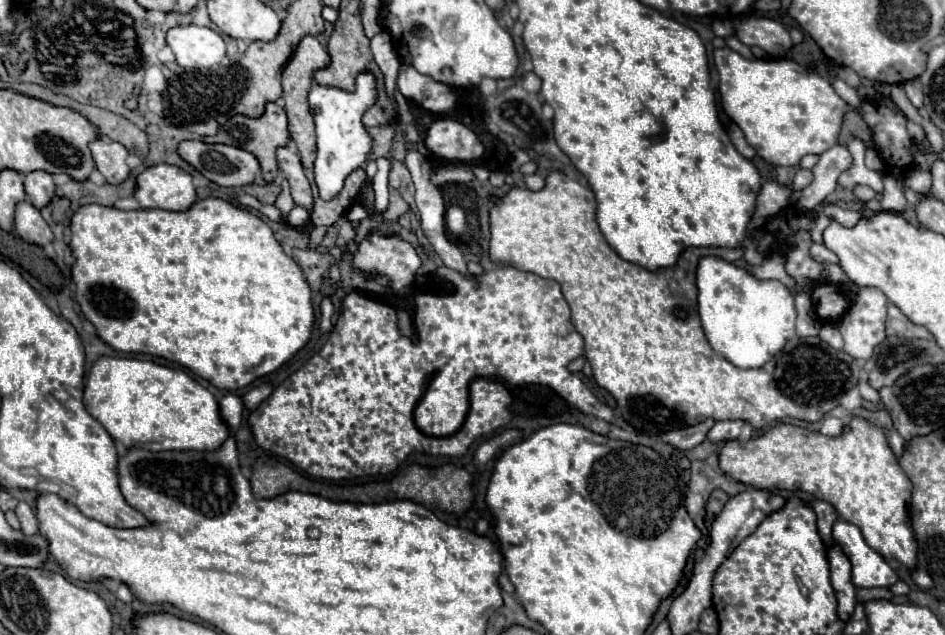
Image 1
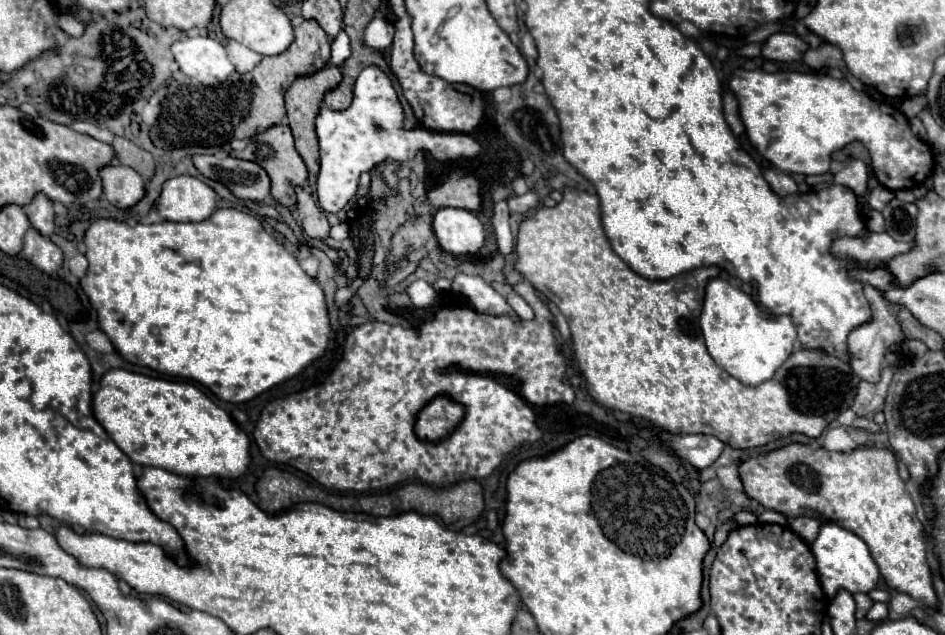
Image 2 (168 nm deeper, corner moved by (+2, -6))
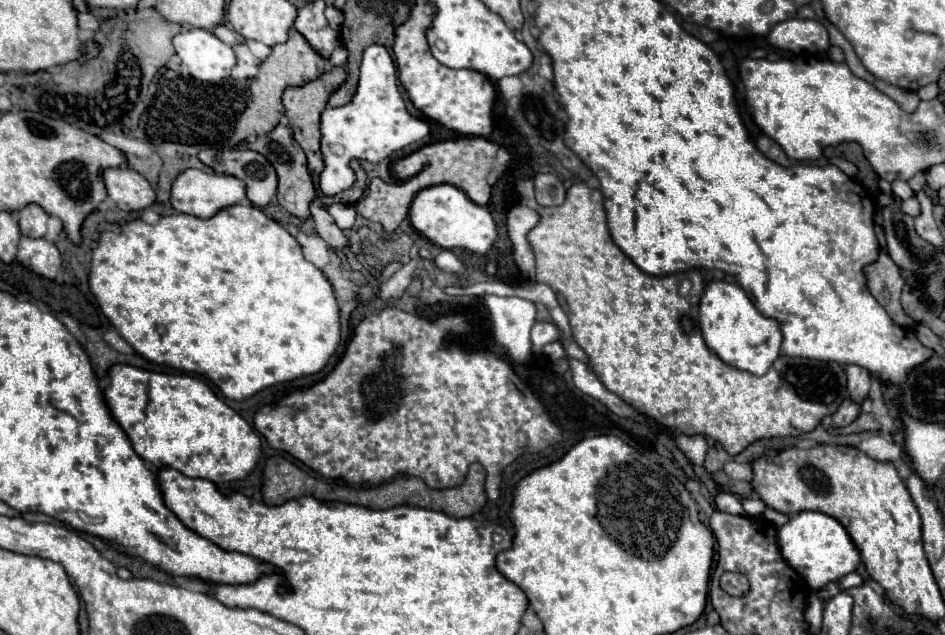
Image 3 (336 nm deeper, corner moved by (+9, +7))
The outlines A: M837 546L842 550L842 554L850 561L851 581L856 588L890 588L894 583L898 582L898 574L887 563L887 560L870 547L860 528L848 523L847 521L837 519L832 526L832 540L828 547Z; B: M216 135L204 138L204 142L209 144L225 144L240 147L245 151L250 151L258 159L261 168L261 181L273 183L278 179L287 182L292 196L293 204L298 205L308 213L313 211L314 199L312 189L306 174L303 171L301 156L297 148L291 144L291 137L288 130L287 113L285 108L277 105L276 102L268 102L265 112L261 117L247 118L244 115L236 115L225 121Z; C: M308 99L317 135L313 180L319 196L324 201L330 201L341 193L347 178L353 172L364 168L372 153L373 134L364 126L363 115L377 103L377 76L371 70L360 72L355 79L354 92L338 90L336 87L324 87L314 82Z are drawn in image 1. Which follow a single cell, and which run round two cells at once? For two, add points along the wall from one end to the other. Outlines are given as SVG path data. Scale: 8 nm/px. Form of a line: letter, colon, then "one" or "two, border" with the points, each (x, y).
A: one
B: two, border (291, 144), (280, 146), (276, 150), (280, 178)
C: one

